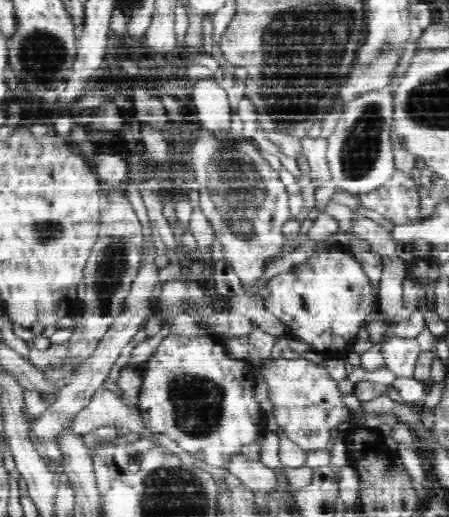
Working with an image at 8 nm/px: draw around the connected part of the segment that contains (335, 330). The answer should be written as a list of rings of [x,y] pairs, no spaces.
[[[338,249],[327,252],[313,253],[304,263],[300,264],[300,271],[297,274],[286,272],[278,274],[261,291],[267,311],[282,321],[287,329],[288,335],[294,338],[301,338],[311,346],[312,350],[324,353],[336,353],[336,351],[349,351],[351,341],[355,338],[360,329],[366,329],[369,333],[369,340],[376,343],[390,319],[383,319],[377,305],[377,296],[372,292],[370,280],[362,270],[358,259],[347,251],[342,253]]]

